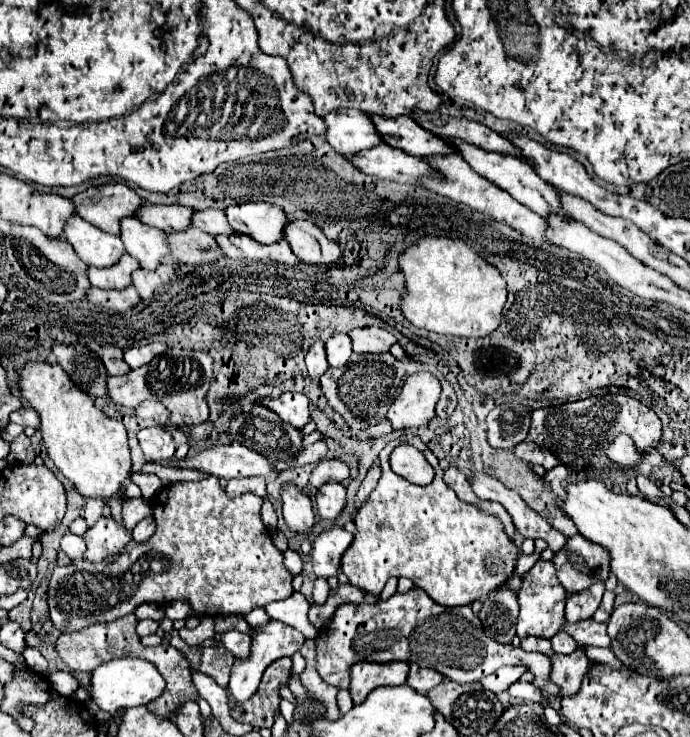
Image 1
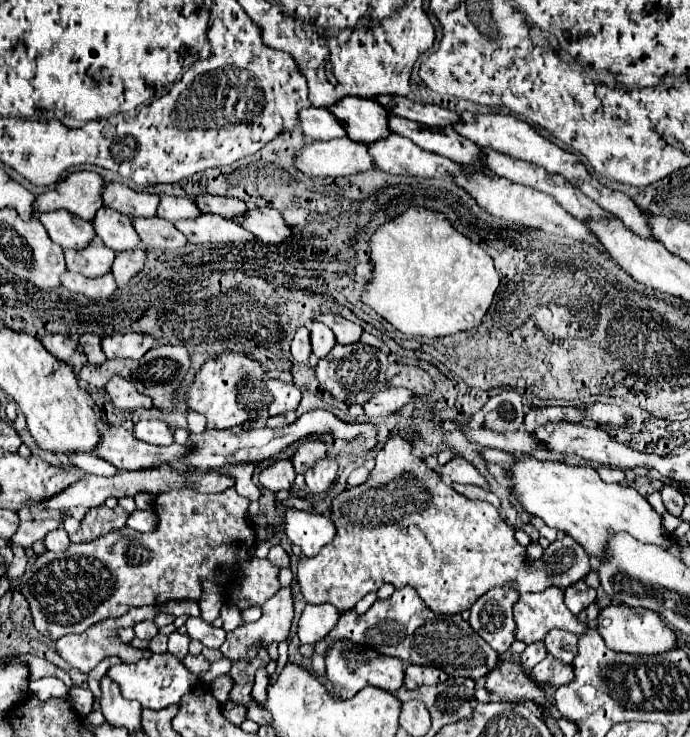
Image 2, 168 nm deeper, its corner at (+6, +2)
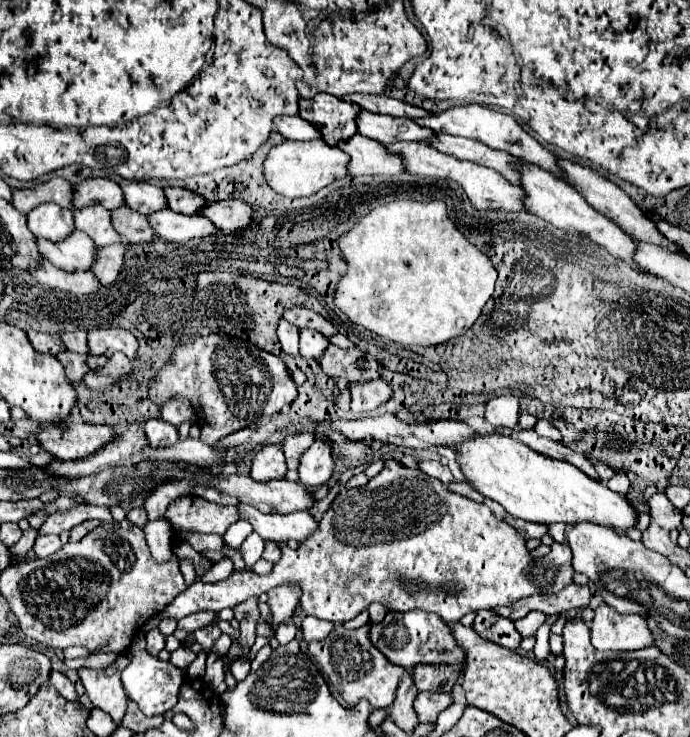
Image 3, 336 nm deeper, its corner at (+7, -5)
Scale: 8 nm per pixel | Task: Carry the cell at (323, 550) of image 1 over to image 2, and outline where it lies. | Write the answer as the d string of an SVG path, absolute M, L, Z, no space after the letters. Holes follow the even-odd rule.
M292 508L284 510L280 528L292 544L302 548L304 556L316 556L316 552L320 552L320 548L326 546L336 534L330 518L316 512L298 512Z

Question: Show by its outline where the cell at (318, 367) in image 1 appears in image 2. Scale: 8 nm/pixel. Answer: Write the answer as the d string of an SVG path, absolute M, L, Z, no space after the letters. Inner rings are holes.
M298 326L296 334L292 338L292 356L298 362L308 362L310 360L310 354L312 354L312 348L310 348L310 332L308 332L306 326Z

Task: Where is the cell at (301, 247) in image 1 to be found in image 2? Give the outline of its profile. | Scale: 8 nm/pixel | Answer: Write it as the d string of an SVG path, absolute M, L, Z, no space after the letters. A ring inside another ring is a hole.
M248 208L246 216L238 216L238 220L234 222L242 224L242 228L252 232L260 242L266 244L280 244L292 238L290 226L274 208Z

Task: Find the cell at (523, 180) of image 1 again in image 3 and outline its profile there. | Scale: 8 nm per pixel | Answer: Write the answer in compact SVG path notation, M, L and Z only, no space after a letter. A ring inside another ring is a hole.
M363 111L361 119L357 119L357 131L369 139L377 139L379 143L391 145L397 141L419 141L431 145L437 133L429 127L421 127L411 119L397 119L389 115L373 115Z

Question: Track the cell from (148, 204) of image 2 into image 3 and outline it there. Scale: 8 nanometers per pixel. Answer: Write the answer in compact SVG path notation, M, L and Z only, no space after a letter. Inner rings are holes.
M87 179L75 187L77 187L77 207L99 203L105 209L115 211L127 205L119 183L115 183L113 179Z

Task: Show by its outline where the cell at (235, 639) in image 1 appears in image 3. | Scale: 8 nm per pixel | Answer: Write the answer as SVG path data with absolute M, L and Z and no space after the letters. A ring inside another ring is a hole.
M209 625L209 627L201 627L201 629L193 631L195 641L197 641L205 651L211 651L211 649L213 649L215 641L219 639L219 635L221 635L221 631L219 631L217 625Z

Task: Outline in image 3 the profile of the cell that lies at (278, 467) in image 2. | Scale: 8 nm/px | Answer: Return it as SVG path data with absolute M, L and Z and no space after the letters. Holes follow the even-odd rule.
M265 445L255 457L251 465L251 479L255 481L271 481L285 479L287 463L279 445Z

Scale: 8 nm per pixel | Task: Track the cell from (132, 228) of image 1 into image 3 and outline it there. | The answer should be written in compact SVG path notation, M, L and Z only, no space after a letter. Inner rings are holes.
M91 205L75 211L75 227L79 231L85 231L97 243L97 247L121 243L119 233L113 229L111 213L101 205Z

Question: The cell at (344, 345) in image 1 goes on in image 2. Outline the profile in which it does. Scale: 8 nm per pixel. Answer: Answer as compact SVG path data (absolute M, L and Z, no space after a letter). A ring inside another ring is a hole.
M320 322L310 324L310 342L314 358L324 358L336 344L336 336Z

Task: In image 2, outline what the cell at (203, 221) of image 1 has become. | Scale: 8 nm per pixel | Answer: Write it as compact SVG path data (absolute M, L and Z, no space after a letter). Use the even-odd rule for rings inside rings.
M160 194L160 204L158 204L158 212L156 214L160 218L176 222L178 218L194 218L194 216L200 214L200 210L196 208L196 204L190 198Z

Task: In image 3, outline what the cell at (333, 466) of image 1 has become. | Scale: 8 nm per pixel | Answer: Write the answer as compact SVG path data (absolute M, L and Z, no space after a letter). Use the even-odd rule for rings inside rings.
M303 431L303 433L297 433L297 435L289 437L283 443L283 453L285 453L289 469L299 467L299 461L303 457L303 453L313 445L313 441L315 441L315 433L313 431Z

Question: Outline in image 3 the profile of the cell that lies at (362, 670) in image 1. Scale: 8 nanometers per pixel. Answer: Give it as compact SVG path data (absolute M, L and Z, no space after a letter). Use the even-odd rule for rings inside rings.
M337 623L325 641L309 643L309 655L313 655L319 669L329 677L329 681L333 683L333 687L339 691L339 695L345 699L347 705L353 707L357 705L359 699L365 697L369 699L373 709L381 707L387 709L395 699L405 669L389 663L385 655L381 655L381 651L377 651L373 643L369 643L367 631L369 625L361 629L345 629L341 623Z

